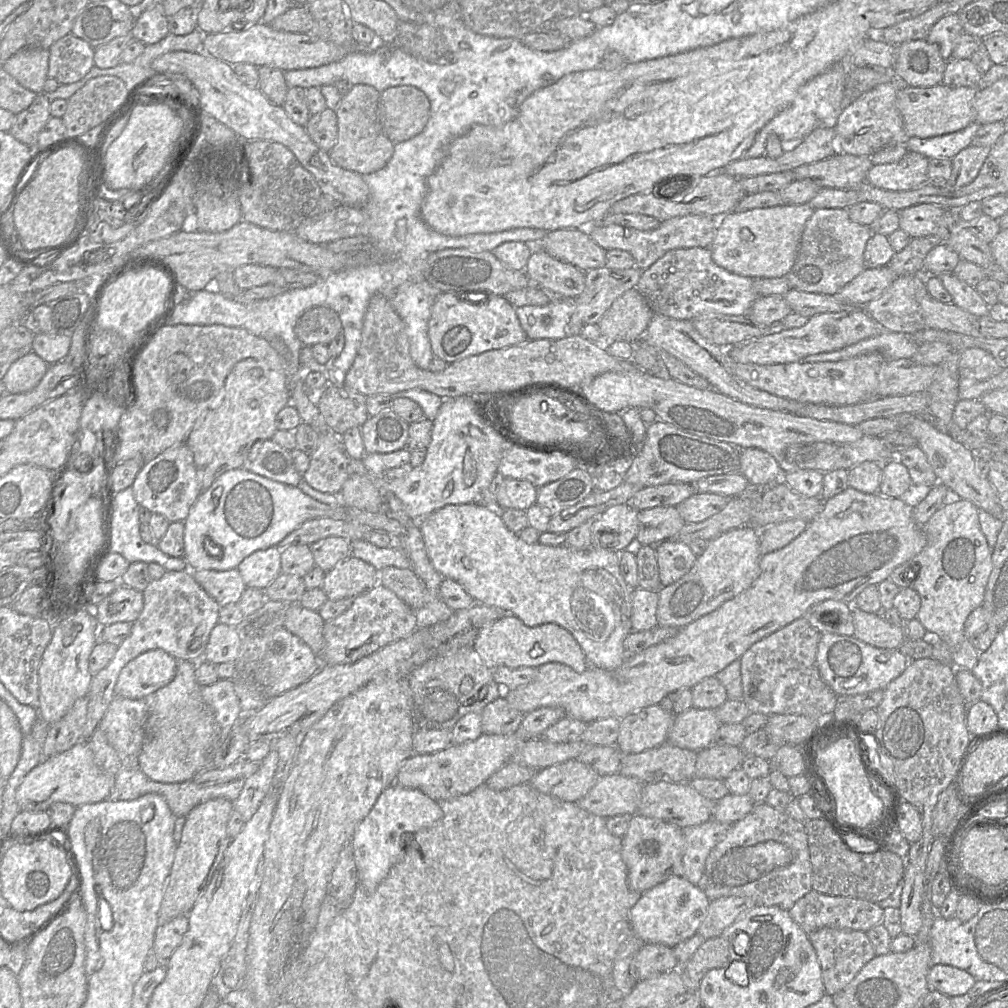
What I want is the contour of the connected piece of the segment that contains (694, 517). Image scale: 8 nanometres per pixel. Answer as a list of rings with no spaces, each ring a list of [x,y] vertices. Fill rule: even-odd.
[[[695,492],[676,507],[686,523],[701,522],[720,512],[729,498],[710,492]]]

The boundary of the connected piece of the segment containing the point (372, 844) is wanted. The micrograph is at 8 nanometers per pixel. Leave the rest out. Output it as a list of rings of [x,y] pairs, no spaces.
[[[397,784],[386,788],[368,815],[358,824],[351,838],[358,885],[368,893],[374,892],[390,869],[402,858],[406,837],[434,826],[442,818],[443,811],[439,804],[421,791]]]

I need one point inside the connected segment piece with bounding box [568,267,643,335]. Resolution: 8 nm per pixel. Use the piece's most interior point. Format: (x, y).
(603, 286)

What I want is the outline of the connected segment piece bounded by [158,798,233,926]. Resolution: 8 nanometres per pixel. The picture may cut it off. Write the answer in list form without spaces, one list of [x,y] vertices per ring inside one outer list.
[[[215,798],[197,805],[187,814],[181,840],[164,888],[158,926],[164,925],[178,916],[187,916],[193,908],[203,889],[211,880],[231,841],[227,825],[232,811],[232,801]]]

